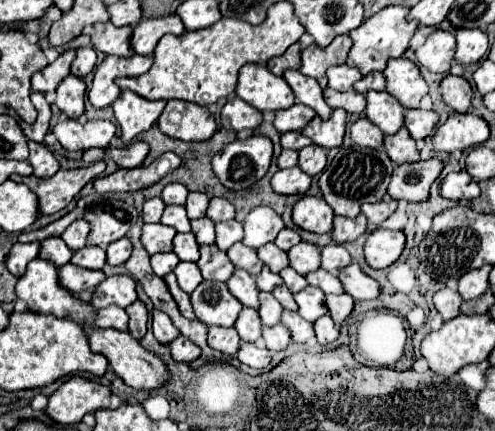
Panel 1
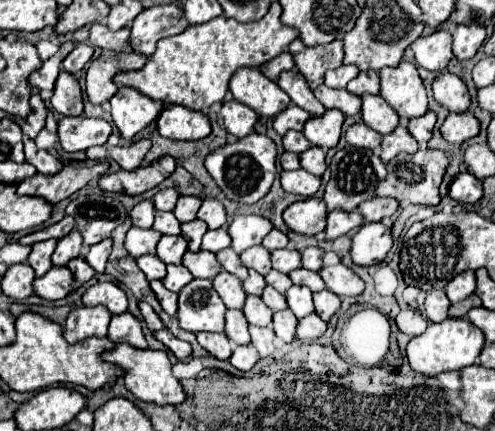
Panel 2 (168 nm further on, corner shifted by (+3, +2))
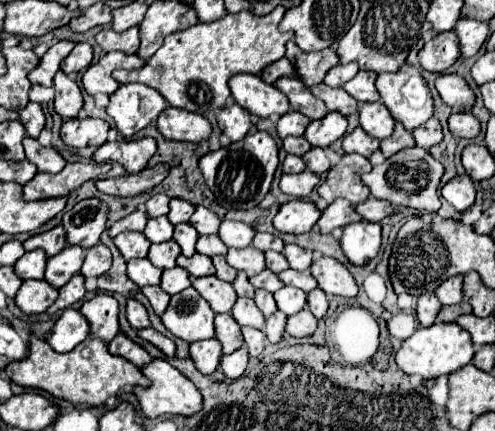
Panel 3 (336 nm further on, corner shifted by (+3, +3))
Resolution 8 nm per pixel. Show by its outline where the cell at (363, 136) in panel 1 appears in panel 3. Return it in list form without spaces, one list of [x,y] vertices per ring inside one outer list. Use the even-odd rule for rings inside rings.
[[[360,126],[354,128],[350,134],[344,136],[344,152],[356,152],[356,154],[362,154],[364,158],[370,158],[372,152],[376,152],[380,148],[380,140],[378,138],[372,138],[368,136]]]

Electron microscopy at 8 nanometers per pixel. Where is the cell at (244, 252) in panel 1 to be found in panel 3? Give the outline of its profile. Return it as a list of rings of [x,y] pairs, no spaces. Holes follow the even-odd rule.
[[[212,256],[212,262],[214,262],[214,268],[216,268],[216,276],[218,276],[218,278],[222,278],[222,280],[226,280],[226,282],[236,280],[238,270],[232,268],[232,266],[226,262],[224,256]]]

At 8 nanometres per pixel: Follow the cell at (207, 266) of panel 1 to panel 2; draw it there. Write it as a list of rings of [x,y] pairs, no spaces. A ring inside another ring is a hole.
[[[186,251],[182,257],[182,265],[194,275],[194,277],[202,277],[202,279],[214,279],[222,267],[216,261],[216,255],[210,251]]]

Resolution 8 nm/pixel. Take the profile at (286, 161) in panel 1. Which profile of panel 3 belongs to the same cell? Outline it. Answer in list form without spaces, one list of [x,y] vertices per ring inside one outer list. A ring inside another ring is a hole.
[[[288,154],[286,160],[284,160],[284,172],[304,172],[306,170],[306,164],[300,156],[294,156],[294,154]]]

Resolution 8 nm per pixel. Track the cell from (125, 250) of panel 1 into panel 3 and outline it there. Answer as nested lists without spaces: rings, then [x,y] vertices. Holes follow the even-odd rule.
[[[96,244],[96,246],[92,246],[92,248],[86,250],[86,260],[84,260],[80,272],[86,278],[90,278],[90,276],[98,278],[100,274],[104,274],[110,268],[110,264],[112,264],[110,250],[104,244]]]

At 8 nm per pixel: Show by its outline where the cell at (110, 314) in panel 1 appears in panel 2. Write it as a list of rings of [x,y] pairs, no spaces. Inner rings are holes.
[[[102,305],[98,307],[78,307],[72,309],[64,323],[64,339],[74,345],[88,337],[106,337],[108,321],[112,315]]]

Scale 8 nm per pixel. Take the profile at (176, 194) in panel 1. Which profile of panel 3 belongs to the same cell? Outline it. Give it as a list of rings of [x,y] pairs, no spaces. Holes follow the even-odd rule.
[[[154,194],[148,202],[146,202],[146,212],[148,212],[148,216],[164,216],[164,214],[168,214],[168,206],[170,204],[170,198],[166,196],[166,194]]]

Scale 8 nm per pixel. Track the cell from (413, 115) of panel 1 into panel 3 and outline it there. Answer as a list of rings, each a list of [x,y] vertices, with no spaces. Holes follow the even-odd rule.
[[[432,116],[430,120],[426,120],[422,126],[418,126],[416,130],[412,130],[414,134],[414,140],[418,146],[422,148],[432,148],[434,144],[438,144],[442,140],[442,128],[440,128],[440,122]]]

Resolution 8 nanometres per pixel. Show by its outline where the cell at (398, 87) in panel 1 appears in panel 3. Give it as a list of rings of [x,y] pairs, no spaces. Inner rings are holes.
[[[404,64],[394,74],[388,74],[388,72],[380,74],[378,80],[376,80],[376,88],[380,92],[382,102],[386,104],[386,108],[394,116],[394,120],[402,122],[404,128],[414,130],[414,128],[424,124],[432,116],[432,94],[430,94],[430,90],[428,90],[428,86],[426,86],[426,82],[424,82],[424,78],[422,78],[418,68]]]

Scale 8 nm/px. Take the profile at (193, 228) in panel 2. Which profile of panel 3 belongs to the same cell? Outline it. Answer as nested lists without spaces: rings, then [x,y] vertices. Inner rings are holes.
[[[188,222],[176,224],[174,240],[180,244],[184,256],[194,256],[196,254],[194,246],[196,246],[196,240],[198,240],[198,232],[196,232],[196,228],[192,224],[188,224]]]

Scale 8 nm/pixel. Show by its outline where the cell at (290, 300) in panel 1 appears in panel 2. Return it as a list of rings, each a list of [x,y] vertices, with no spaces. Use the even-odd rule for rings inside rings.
[[[266,287],[264,293],[262,293],[262,301],[272,309],[272,311],[280,311],[280,309],[286,309],[286,297],[282,293],[278,293],[276,289],[272,287]]]

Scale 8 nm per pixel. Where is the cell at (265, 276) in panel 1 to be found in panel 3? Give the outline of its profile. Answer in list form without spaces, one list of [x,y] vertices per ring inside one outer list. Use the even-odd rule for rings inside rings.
[[[238,272],[238,276],[236,276],[236,280],[232,282],[232,286],[234,286],[234,290],[236,290],[238,296],[254,298],[254,290],[256,290],[256,288],[250,284],[250,280],[248,280],[248,276],[246,276],[244,272]]]

